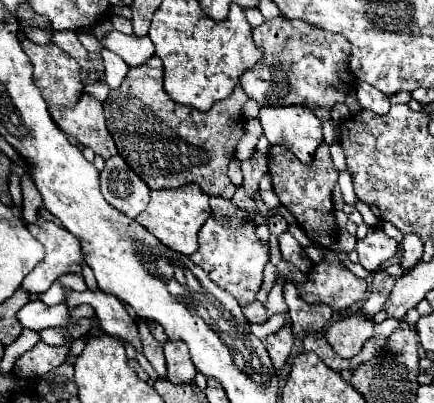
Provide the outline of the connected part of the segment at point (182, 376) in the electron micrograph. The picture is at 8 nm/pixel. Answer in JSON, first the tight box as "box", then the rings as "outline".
{"box":[164,341,196,385],"outline":[[[180,341],[172,343],[164,343],[164,355],[166,355],[166,379],[174,385],[178,383],[192,383],[194,377],[196,377],[196,367],[194,363],[190,361],[190,355],[188,355],[188,347]]]}

